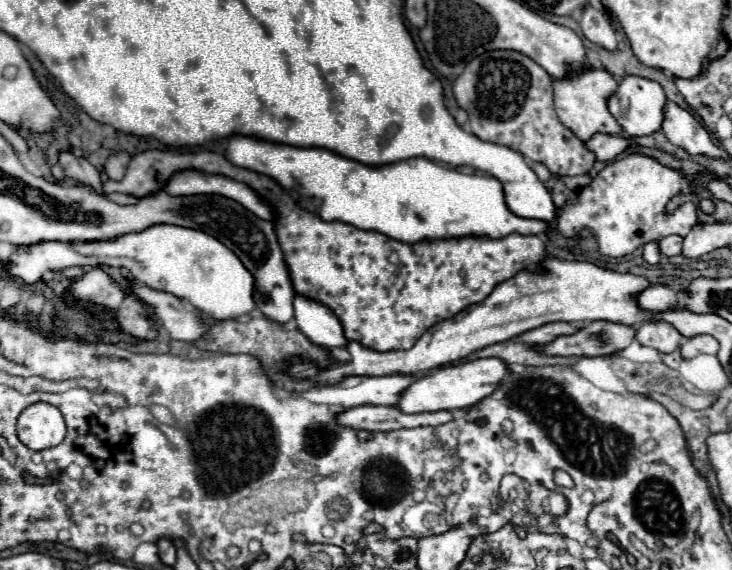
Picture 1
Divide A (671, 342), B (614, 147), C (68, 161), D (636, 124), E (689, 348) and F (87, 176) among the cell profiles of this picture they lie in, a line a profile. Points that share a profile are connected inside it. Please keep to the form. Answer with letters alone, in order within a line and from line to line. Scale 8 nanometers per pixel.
A
B
C F
D
E

